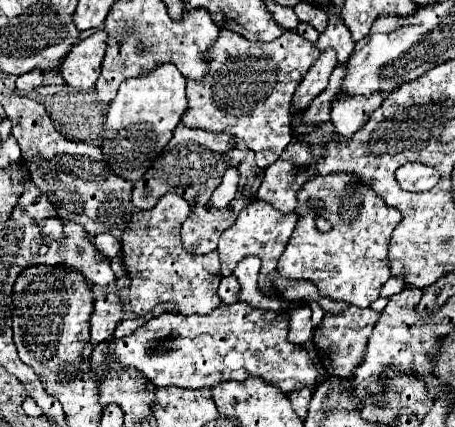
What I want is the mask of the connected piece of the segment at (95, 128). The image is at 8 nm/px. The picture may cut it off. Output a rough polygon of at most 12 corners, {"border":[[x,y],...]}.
{"border":[[41,84],[33,98],[73,142],[101,146],[107,104],[95,90]]}

